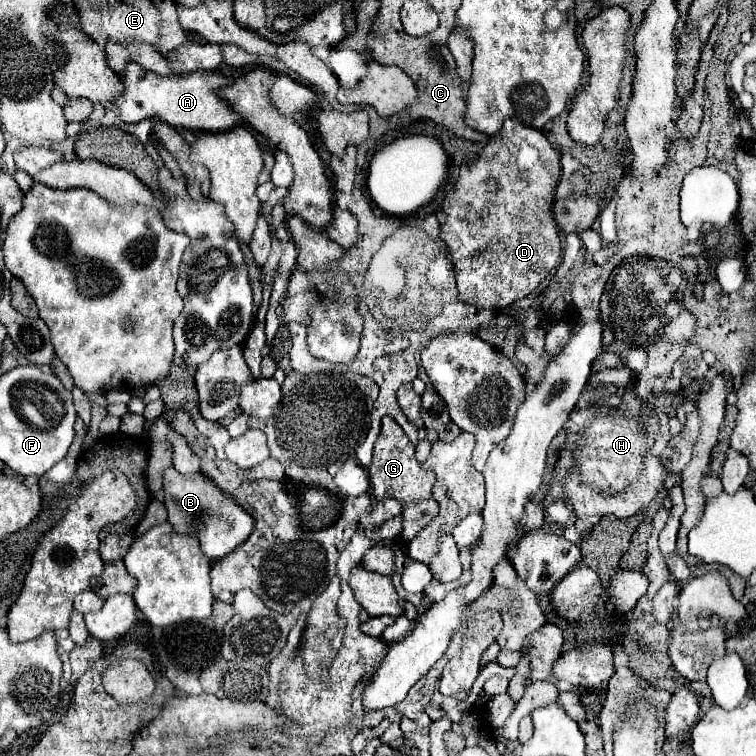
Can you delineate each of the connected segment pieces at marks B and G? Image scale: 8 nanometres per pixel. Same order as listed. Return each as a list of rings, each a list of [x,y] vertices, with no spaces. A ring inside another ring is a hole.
[[[169,467],[163,471],[163,489],[165,489],[165,507],[169,513],[169,523],[177,533],[199,537],[201,549],[209,559],[221,559],[253,533],[253,519],[249,513],[241,511],[229,495],[225,495],[211,479],[203,473],[191,477],[181,475],[177,469]]]
[[[383,417],[381,435],[373,447],[373,463],[367,471],[369,471],[369,481],[373,487],[375,499],[383,499],[387,495],[397,499],[399,503],[407,503],[407,501],[423,501],[431,497],[435,475],[431,471],[425,471],[417,463],[415,445],[409,441],[405,431],[393,421],[393,417]]]

